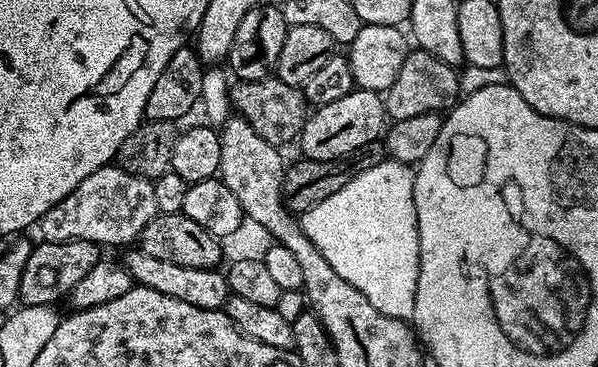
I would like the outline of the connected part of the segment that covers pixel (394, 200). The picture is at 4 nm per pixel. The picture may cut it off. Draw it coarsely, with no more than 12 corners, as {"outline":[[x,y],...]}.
{"outline":[[384,159],[301,213],[380,314],[413,321],[415,169]]}

